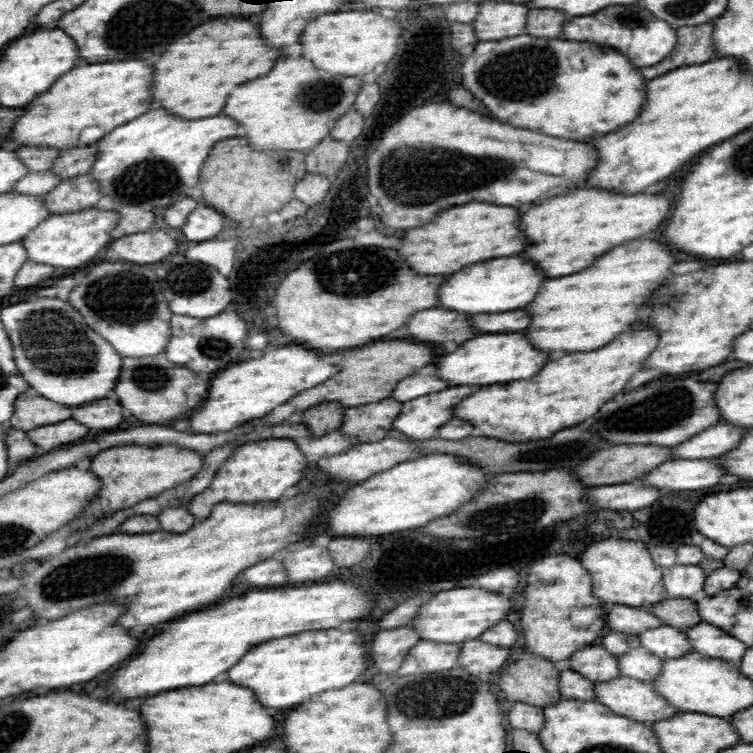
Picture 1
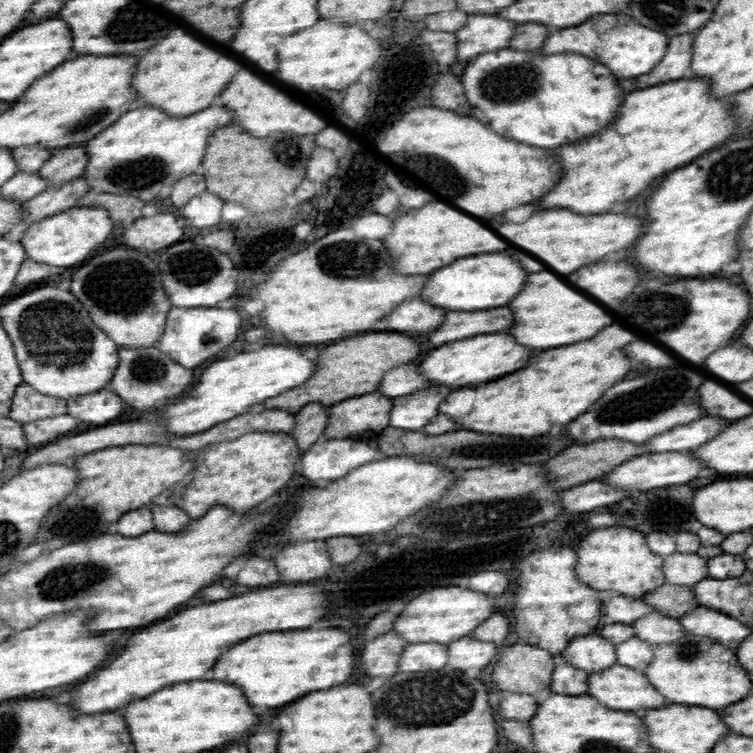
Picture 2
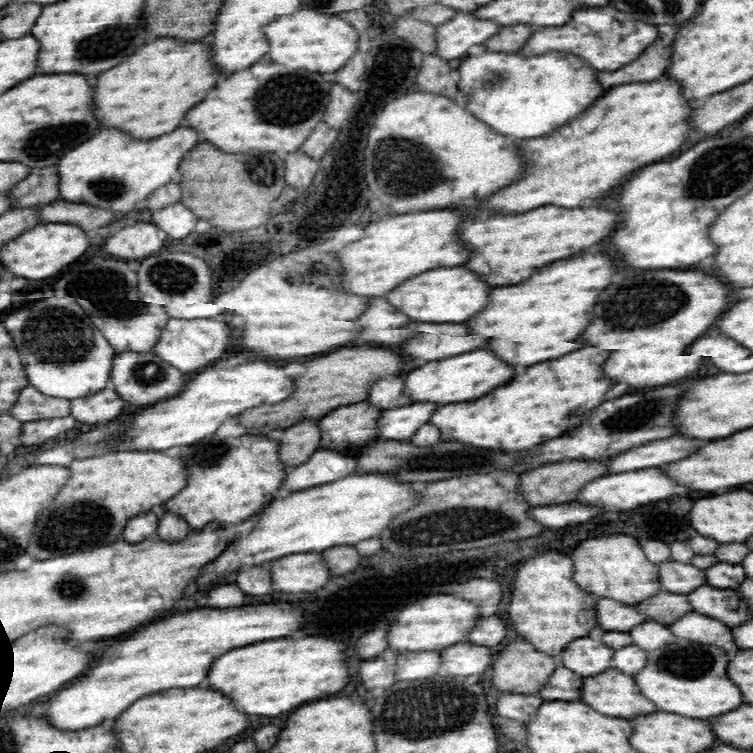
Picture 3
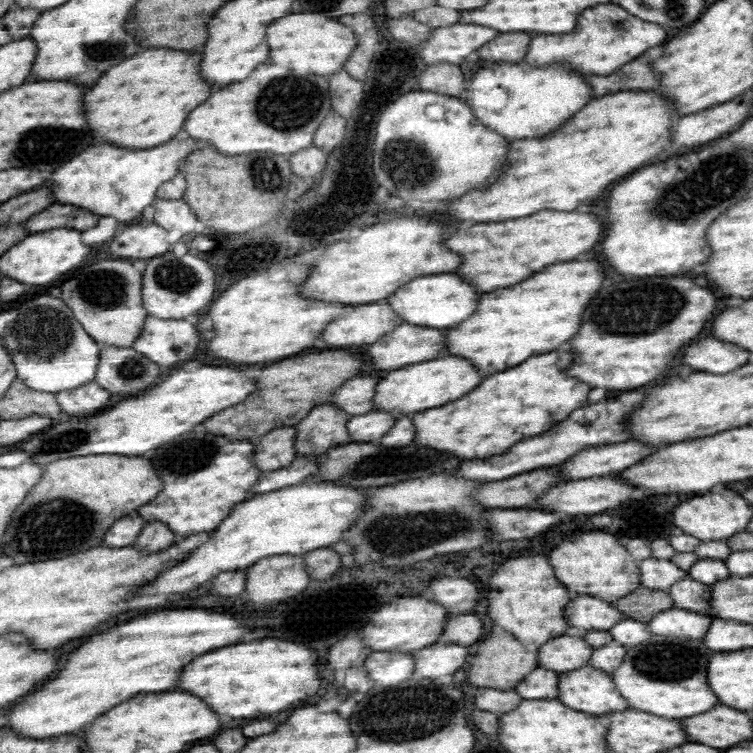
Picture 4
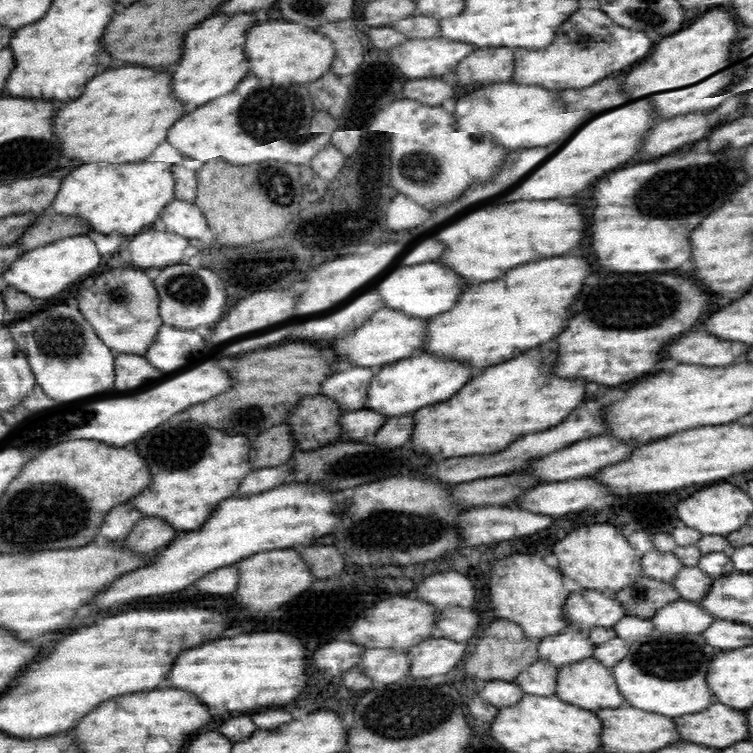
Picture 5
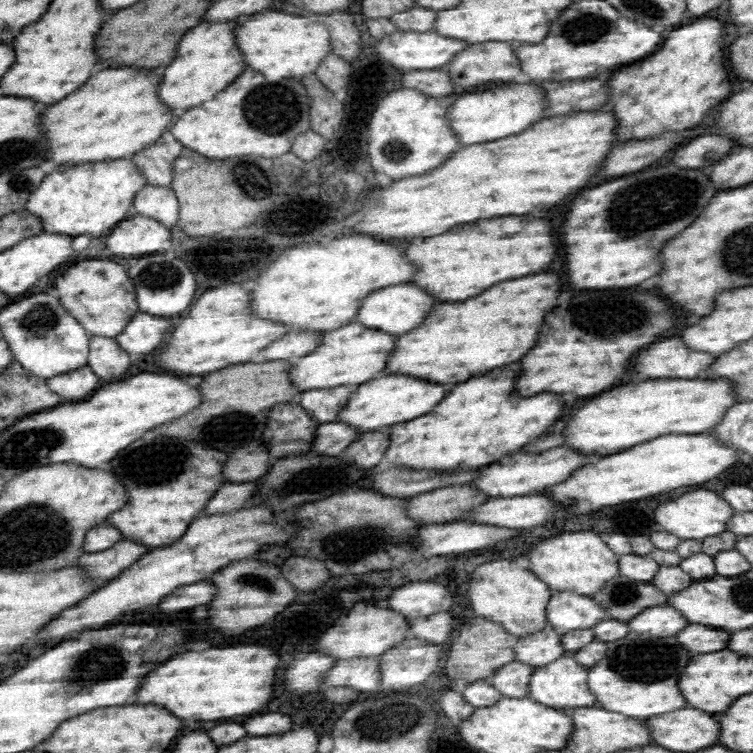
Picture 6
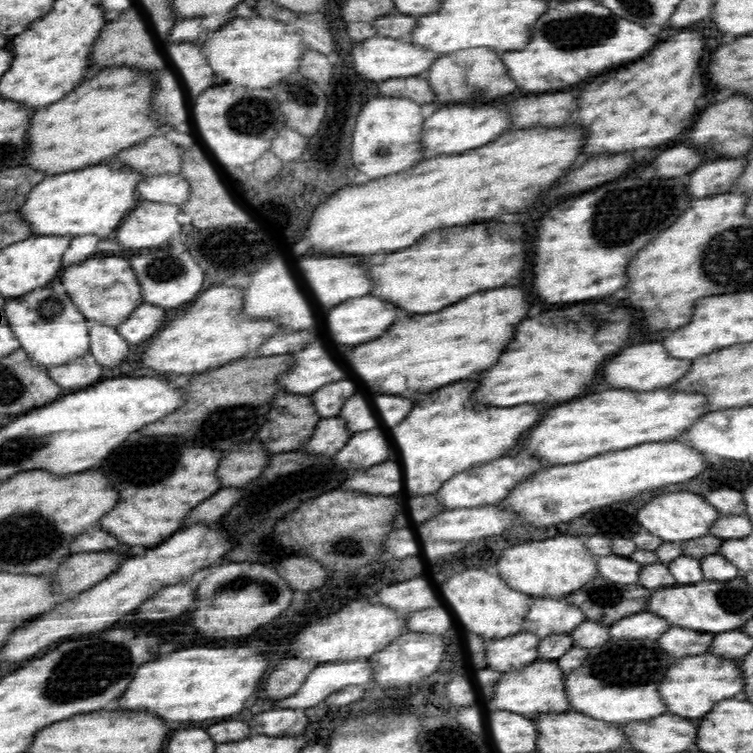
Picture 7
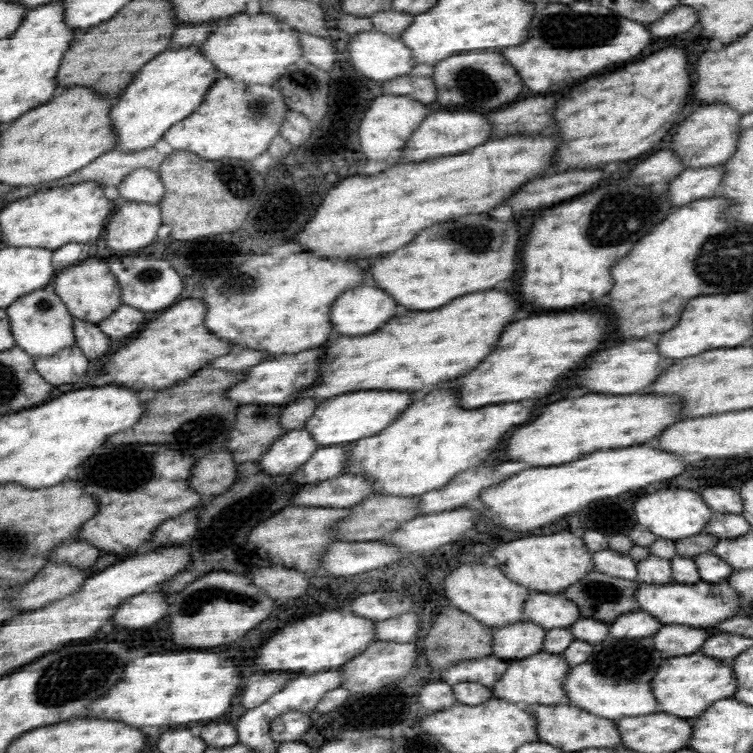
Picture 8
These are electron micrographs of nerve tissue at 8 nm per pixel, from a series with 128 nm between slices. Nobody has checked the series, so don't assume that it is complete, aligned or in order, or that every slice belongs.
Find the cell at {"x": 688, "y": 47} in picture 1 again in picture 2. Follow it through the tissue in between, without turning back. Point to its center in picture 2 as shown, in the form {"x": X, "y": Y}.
{"x": 678, "y": 62}

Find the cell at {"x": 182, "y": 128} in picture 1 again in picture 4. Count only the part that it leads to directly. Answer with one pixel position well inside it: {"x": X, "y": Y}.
{"x": 116, "y": 183}

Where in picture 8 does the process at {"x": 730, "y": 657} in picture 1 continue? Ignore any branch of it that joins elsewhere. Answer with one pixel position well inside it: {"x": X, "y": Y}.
{"x": 637, "y": 624}

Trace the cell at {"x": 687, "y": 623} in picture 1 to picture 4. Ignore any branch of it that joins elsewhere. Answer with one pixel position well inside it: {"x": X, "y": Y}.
{"x": 643, "y": 607}

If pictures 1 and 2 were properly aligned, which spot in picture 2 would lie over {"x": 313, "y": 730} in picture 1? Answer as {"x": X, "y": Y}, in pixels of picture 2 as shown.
{"x": 316, "y": 726}

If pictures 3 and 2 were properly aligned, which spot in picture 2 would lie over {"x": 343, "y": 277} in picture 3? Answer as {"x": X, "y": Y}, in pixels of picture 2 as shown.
{"x": 361, "y": 267}

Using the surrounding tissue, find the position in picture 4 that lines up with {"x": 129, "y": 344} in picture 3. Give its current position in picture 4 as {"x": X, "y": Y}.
{"x": 118, "y": 343}

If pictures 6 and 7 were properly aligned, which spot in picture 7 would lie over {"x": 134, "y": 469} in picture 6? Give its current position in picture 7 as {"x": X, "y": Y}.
{"x": 142, "y": 465}

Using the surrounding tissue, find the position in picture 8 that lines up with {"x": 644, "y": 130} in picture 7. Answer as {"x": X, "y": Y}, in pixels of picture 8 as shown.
{"x": 648, "y": 128}

